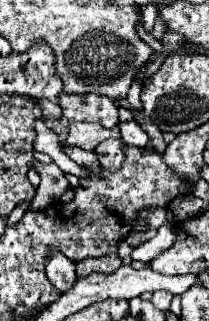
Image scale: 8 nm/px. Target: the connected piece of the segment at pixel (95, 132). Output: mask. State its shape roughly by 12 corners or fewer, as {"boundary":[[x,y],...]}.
{"boundary":[[74,122],[66,144],[96,150],[108,138],[122,138],[120,128]]}

